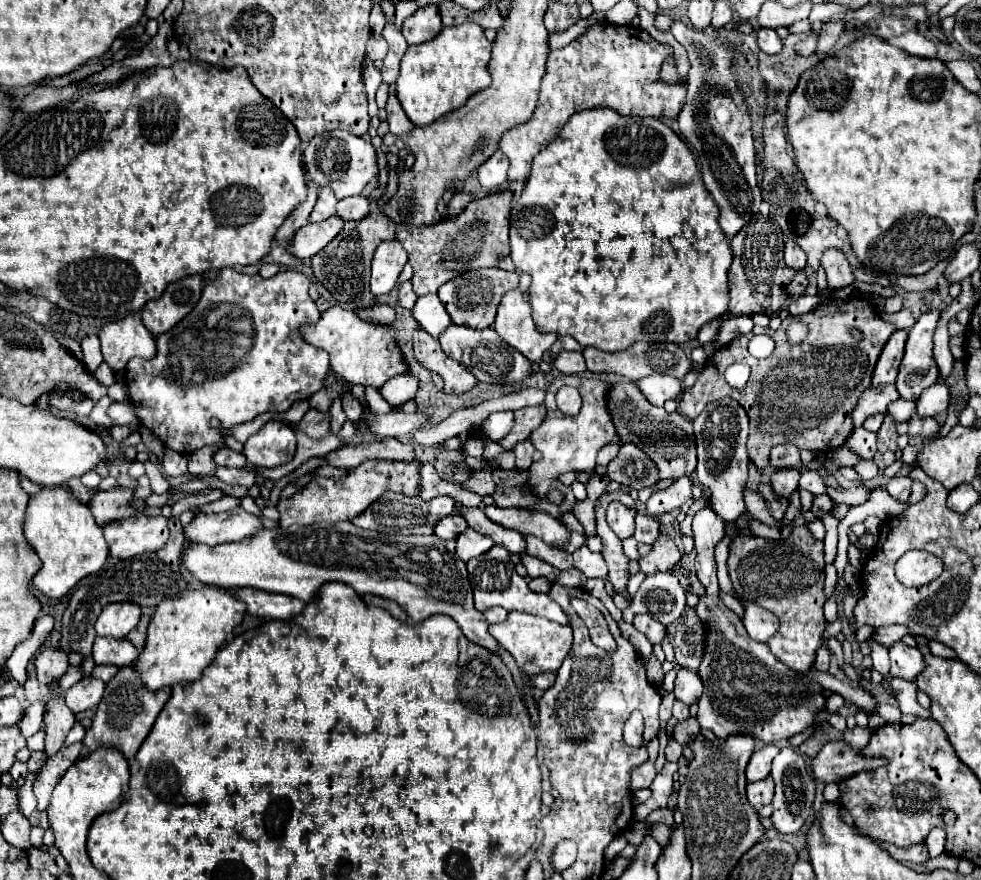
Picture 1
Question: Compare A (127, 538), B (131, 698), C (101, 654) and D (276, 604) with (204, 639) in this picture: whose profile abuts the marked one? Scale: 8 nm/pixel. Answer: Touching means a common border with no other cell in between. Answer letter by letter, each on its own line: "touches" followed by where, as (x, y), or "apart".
A: apart
B: touches (145, 686)
C: touches (136, 657)
D: touches (239, 600)

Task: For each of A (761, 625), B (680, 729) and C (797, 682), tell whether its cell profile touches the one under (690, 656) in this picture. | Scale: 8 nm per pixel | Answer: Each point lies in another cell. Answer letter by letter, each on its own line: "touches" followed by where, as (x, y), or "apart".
A: apart
B: apart
C: touches (703, 638)

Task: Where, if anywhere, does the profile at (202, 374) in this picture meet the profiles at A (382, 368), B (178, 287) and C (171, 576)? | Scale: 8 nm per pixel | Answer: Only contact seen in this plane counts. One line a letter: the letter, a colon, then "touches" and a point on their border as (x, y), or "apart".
A: touches (314, 345)
B: touches (186, 315)
C: apart

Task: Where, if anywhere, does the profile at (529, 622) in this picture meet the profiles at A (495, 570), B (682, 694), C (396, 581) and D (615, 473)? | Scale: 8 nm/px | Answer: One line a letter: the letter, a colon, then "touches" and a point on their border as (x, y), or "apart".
A: touches (538, 616)
B: apart
C: touches (492, 635)
D: apart

